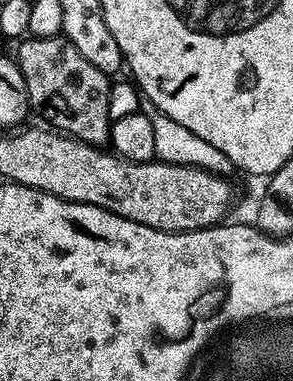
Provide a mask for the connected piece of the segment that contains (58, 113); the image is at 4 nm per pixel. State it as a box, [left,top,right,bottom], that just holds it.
[16,35,111,146]

